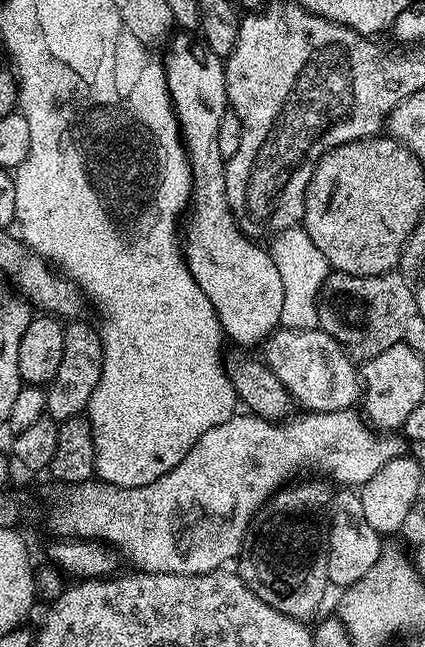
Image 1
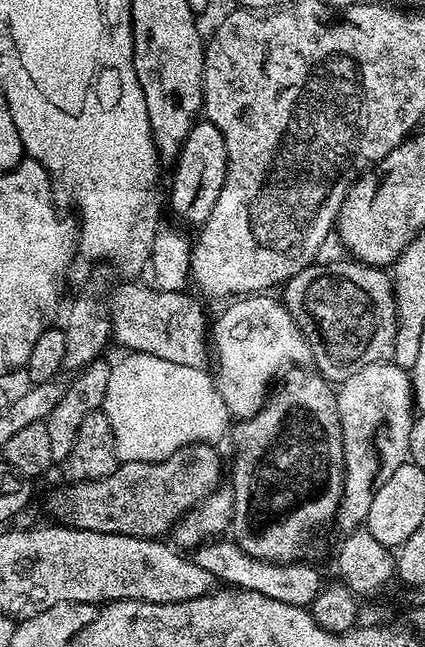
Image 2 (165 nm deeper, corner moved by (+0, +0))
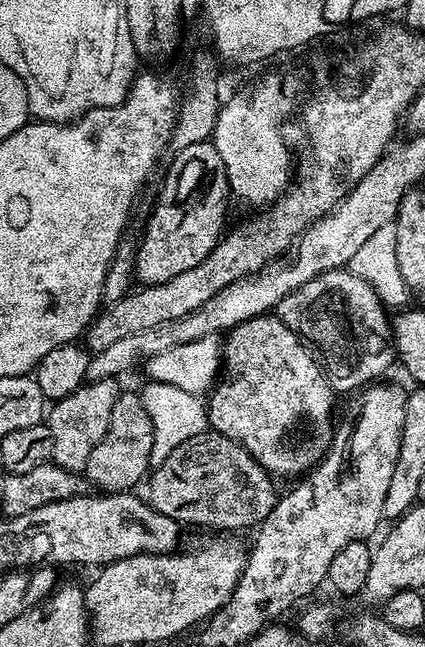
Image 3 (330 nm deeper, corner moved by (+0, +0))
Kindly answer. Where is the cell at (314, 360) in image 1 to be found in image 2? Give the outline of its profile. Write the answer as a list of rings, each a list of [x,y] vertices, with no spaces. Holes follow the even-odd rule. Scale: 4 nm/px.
[[[272,294],[236,298],[228,306],[213,324],[211,321],[210,348],[216,351],[216,389],[222,394],[222,402],[226,402],[229,413],[237,421],[242,421],[258,414],[270,395],[272,379],[276,375],[279,377],[293,366],[309,363],[310,349],[304,331],[297,326],[283,303],[277,297],[275,300]]]

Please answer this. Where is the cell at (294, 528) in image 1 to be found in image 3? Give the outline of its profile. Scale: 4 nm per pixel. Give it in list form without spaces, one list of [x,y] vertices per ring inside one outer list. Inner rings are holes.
[[[265,314],[250,318],[227,333],[222,344],[222,371],[206,400],[208,423],[211,431],[238,440],[273,477],[299,477],[315,468],[332,446],[332,399],[331,386],[294,330],[286,327],[279,316]]]

